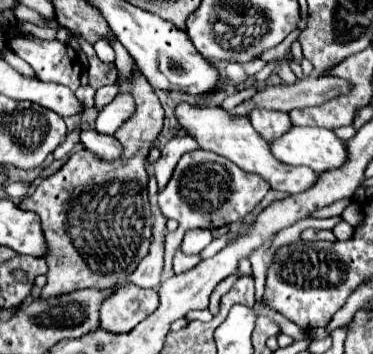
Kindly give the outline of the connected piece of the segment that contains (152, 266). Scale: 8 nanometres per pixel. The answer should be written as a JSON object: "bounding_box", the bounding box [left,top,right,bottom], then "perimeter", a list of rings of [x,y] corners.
{"bounding_box":[126,206,166,288],"perimeter":[[[154,206],[154,238],[146,258],[138,264],[138,268],[126,278],[128,282],[134,282],[142,288],[158,288],[160,286],[160,274],[162,274],[162,256],[164,256],[164,230],[166,230],[166,218],[162,216],[160,208]]]}

